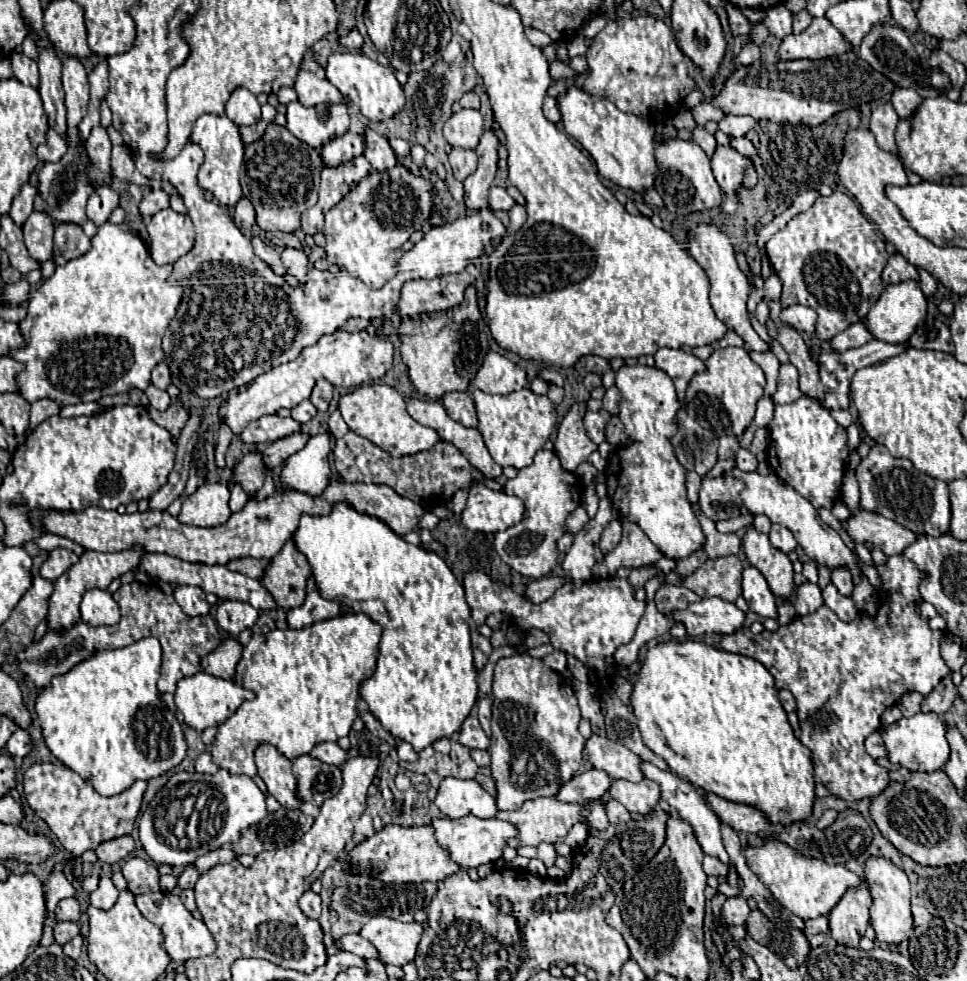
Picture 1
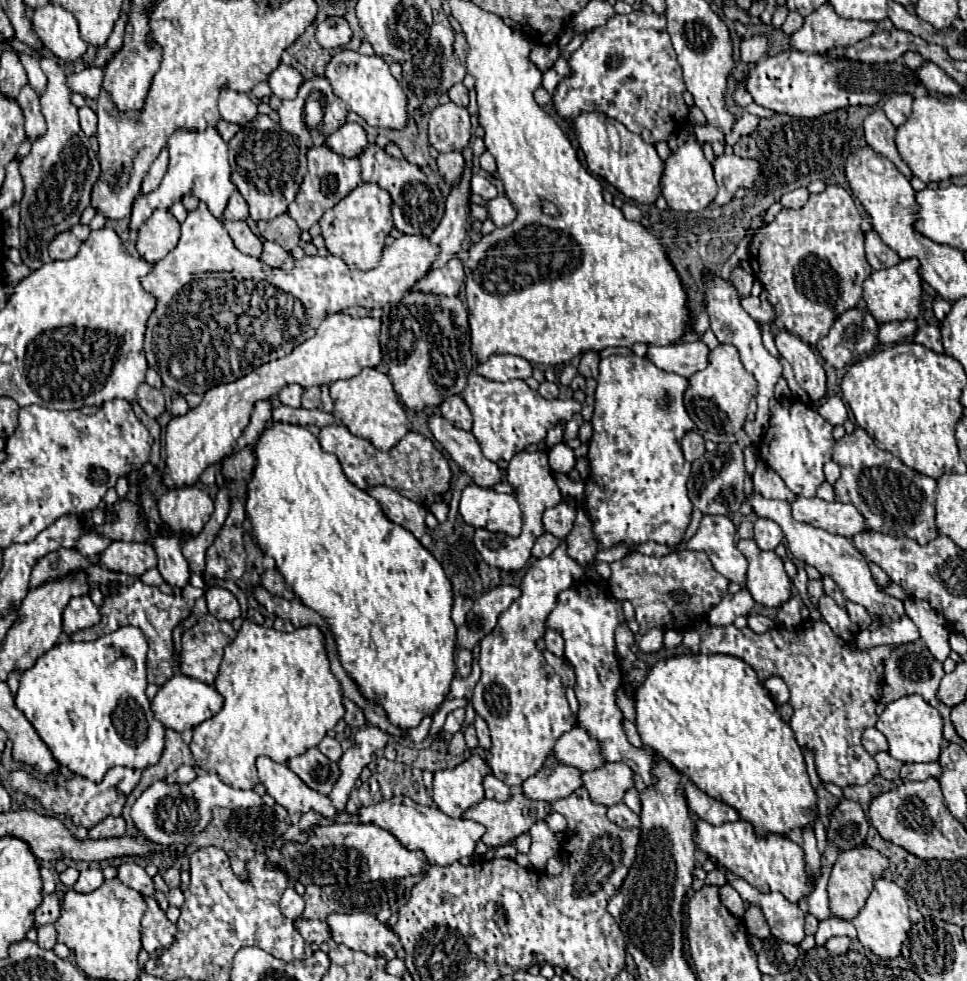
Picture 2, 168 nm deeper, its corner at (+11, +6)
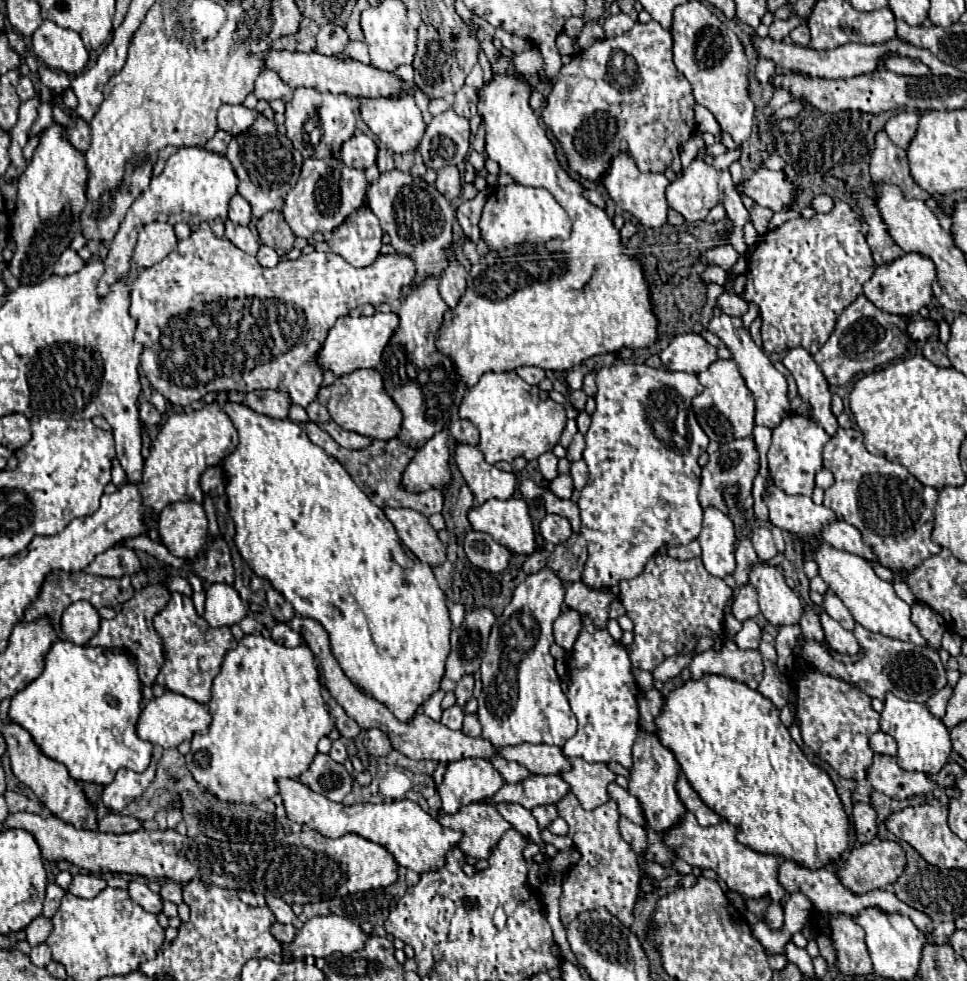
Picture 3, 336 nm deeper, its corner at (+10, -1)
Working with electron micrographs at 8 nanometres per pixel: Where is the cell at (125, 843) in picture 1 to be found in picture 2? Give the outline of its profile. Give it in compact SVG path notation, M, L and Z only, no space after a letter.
M107 816L105 820L101 820L101 824L95 824L89 830L89 838L115 838L115 836L123 836L125 834L125 820L119 816Z

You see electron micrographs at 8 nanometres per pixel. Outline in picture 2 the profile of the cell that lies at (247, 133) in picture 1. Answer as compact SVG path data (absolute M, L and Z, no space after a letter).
M219 120L215 128L217 128L217 132L221 134L221 138L223 138L225 142L229 142L229 140L241 130L237 124L231 124L231 122L225 122L225 120Z

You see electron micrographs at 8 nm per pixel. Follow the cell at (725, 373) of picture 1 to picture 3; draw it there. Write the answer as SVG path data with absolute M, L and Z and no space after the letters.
M718 359L714 361L708 371L698 375L700 385L704 391L692 399L692 407L696 419L710 441L716 443L730 443L740 437L748 437L754 427L754 395L746 387L742 375L738 373L738 365L734 359Z

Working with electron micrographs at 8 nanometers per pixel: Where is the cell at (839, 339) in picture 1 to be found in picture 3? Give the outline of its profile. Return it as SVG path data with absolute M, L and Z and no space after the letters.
M860 295L846 311L838 317L834 333L826 345L814 355L814 361L822 369L830 385L846 385L856 373L872 371L886 365L906 353L910 339L906 339L906 319L896 315L886 315L874 307L864 295Z

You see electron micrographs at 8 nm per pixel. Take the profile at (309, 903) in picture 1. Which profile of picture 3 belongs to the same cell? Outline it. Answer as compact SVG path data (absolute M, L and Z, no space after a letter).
M268 895L266 897L266 905L272 909L274 917L278 923L294 923L296 915L292 911L292 907L282 899L282 897L274 897L274 895Z

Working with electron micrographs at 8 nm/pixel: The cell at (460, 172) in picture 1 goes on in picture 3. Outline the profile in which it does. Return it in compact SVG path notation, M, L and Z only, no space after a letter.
M446 165L442 169L436 171L438 173L438 179L436 179L436 189L448 199L456 199L460 195L460 189L462 189L462 181L460 181L460 173L458 173L458 167L456 165Z

